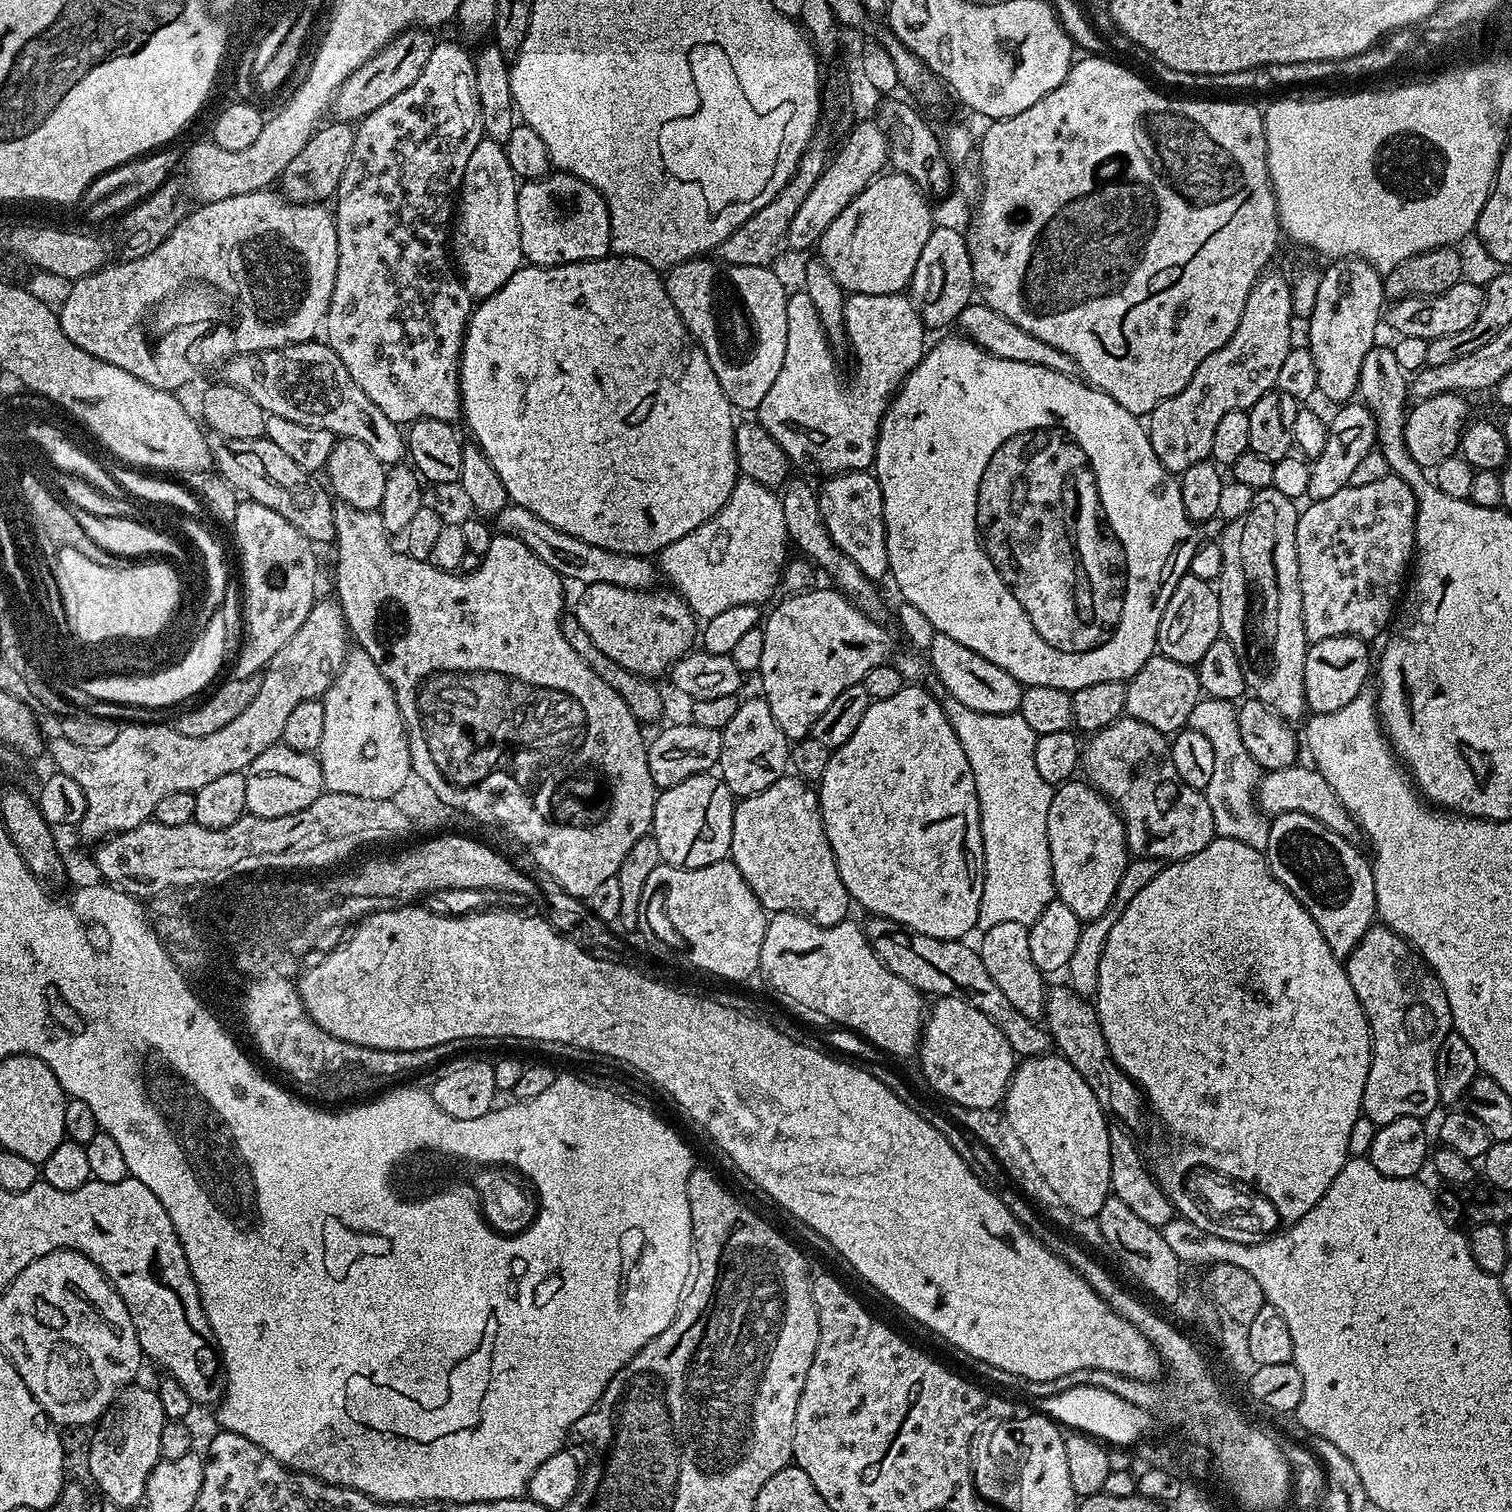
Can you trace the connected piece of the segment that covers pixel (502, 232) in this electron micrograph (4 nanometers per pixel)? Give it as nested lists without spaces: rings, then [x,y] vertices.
[[[484,137],[464,167],[450,236],[458,275],[474,300],[496,293],[523,265],[518,192],[518,178],[513,174],[503,145]]]

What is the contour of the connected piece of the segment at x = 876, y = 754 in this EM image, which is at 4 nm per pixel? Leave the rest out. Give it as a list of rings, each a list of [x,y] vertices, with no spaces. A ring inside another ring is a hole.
[[[905,686],[890,698],[871,701],[862,722],[858,722],[858,730],[854,730],[848,741],[829,755],[826,774],[822,774],[818,782],[818,795],[826,838],[830,842],[830,850],[834,850],[838,866],[838,878],[842,878],[842,886],[846,886],[848,899],[853,905],[861,904],[872,916],[890,918],[908,931],[926,934],[930,938],[964,940],[967,932],[977,927],[984,885],[984,847],[974,770],[970,770],[966,750],[962,750],[962,742],[958,742],[958,734],[954,734],[954,726],[950,726],[944,707],[935,695],[932,697],[924,686]]]

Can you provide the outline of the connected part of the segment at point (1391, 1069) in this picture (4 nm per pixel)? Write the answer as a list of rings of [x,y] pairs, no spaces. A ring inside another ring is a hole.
[[[1373,926],[1369,928],[1367,934],[1358,942],[1358,946],[1346,958],[1346,967],[1350,986],[1354,986],[1354,994],[1358,994],[1362,1010],[1368,1019],[1368,1028],[1372,1031],[1372,1061],[1370,1062],[1370,1074],[1366,1078],[1366,1090],[1364,1091],[1363,1115],[1369,1116],[1376,1125],[1389,1124],[1394,1122],[1394,1118],[1410,1118],[1418,1116],[1427,1117],[1427,1112],[1432,1112],[1440,1104],[1440,1095],[1438,1094],[1438,1078],[1436,1077],[1436,1059],[1438,1058],[1438,1046],[1447,1038],[1449,1032],[1453,1031],[1452,1015],[1446,994],[1438,982],[1438,978],[1433,974],[1431,968],[1420,958],[1419,952],[1412,947],[1408,941],[1402,939],[1394,930],[1383,926]]]

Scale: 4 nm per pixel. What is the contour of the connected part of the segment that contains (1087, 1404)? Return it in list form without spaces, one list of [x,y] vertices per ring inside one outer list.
[[[1076,1384],[1069,1388],[1061,1389],[1057,1394],[1037,1399],[1037,1411],[1053,1419],[1063,1427],[1070,1430],[1083,1432],[1103,1443],[1128,1448],[1137,1445],[1142,1434],[1146,1433],[1154,1421],[1146,1410],[1120,1398],[1120,1396],[1104,1388],[1090,1385]]]

